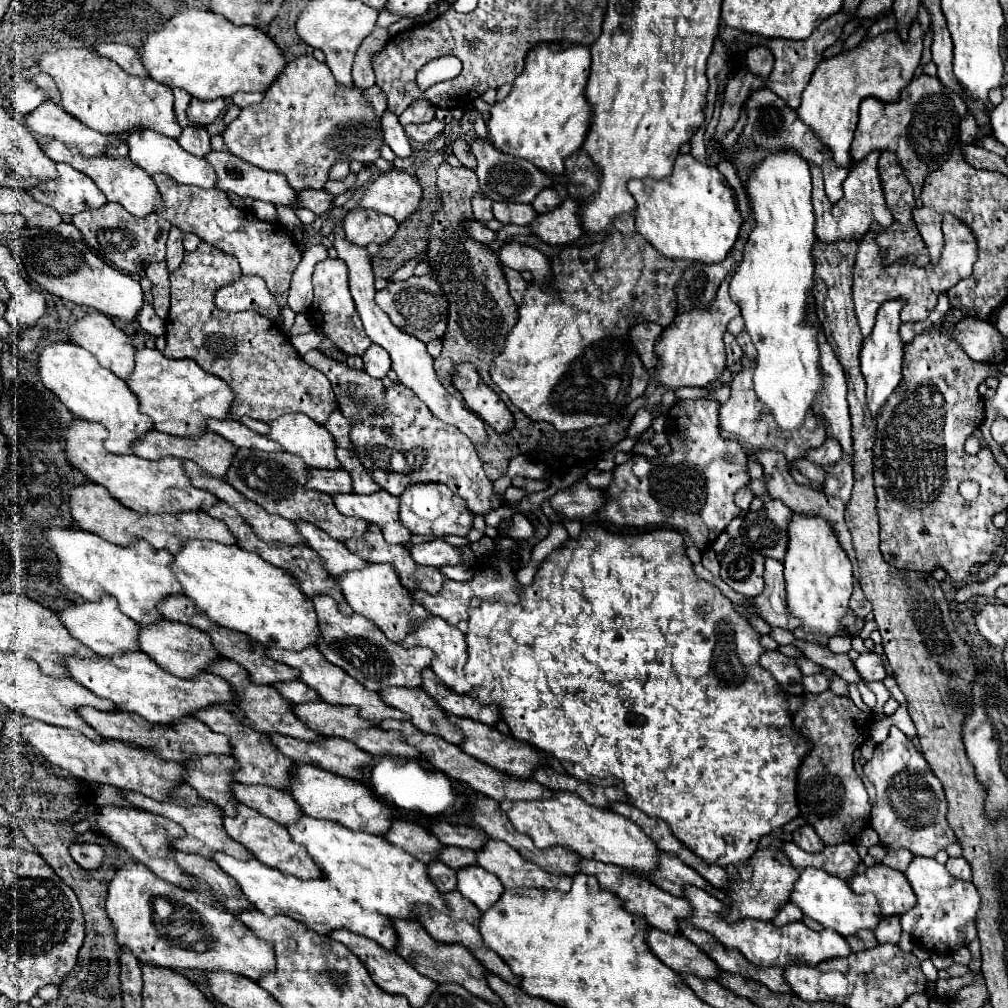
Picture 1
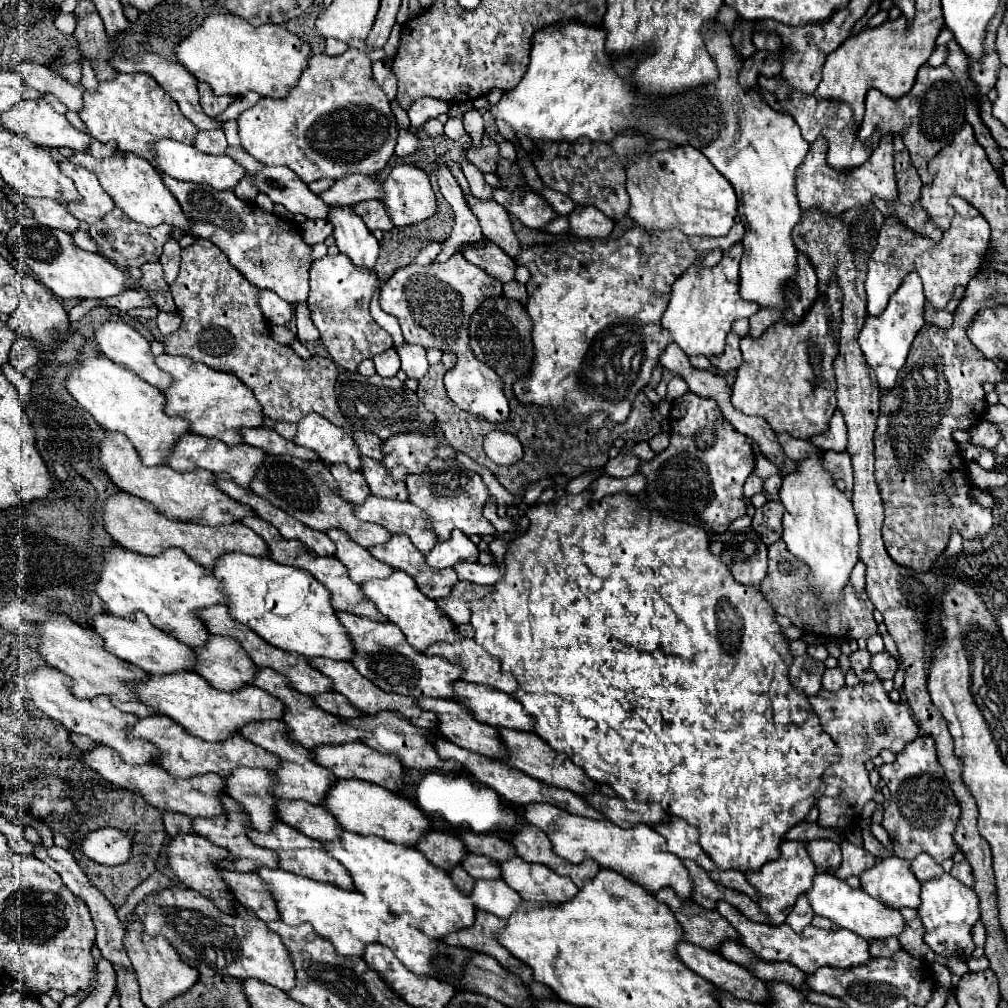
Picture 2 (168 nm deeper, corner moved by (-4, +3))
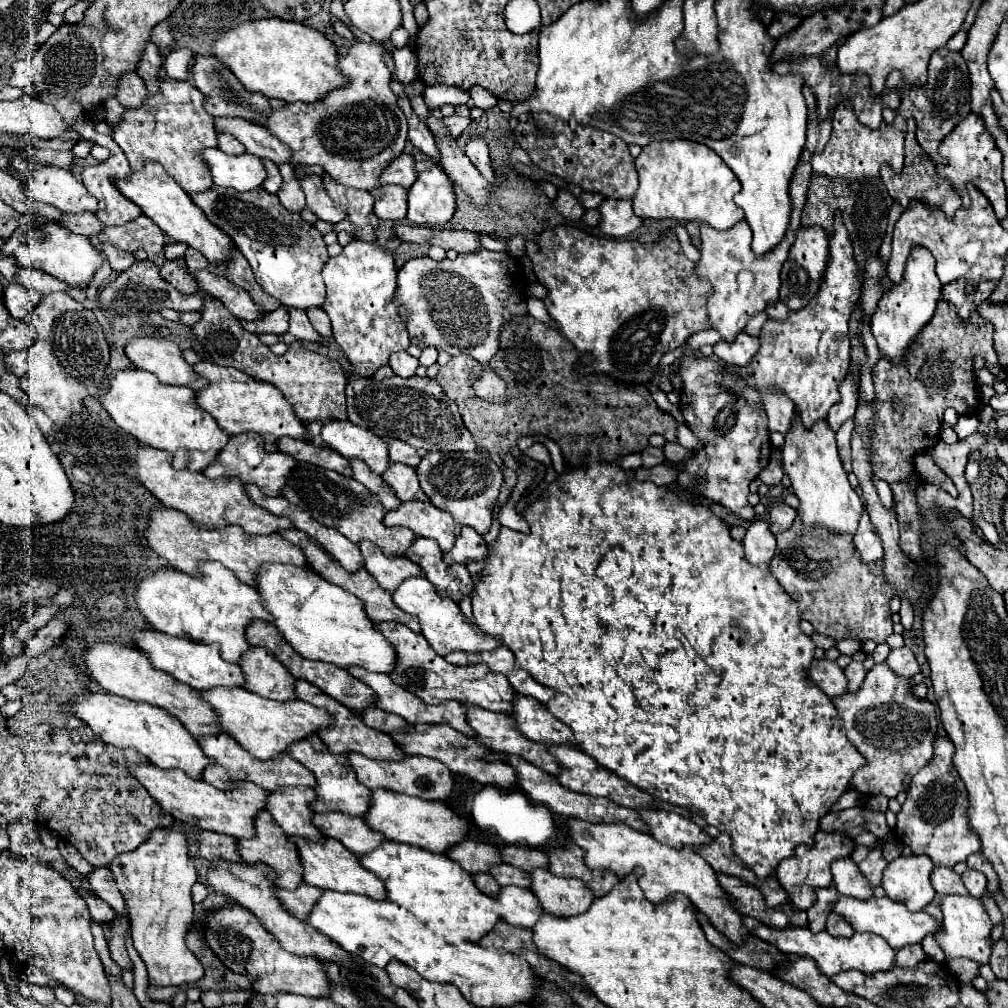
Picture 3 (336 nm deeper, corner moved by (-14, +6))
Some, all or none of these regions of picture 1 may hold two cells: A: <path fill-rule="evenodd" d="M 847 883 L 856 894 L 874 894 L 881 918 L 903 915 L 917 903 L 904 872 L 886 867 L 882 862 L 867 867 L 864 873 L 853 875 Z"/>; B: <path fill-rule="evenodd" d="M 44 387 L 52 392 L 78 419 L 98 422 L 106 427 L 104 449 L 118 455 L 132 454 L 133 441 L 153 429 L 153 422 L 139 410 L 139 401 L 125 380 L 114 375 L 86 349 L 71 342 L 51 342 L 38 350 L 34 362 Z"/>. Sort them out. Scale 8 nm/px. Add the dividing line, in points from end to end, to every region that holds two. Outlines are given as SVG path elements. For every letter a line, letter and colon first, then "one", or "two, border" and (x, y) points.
A: one
B: one

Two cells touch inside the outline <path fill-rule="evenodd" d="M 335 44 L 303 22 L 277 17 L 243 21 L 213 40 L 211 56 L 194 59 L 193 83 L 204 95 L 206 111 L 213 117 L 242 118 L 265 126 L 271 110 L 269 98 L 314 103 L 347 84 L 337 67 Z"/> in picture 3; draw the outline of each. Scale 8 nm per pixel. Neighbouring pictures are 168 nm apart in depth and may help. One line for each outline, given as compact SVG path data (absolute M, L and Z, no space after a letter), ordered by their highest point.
M273 17L243 21L237 27L227 29L223 35L213 40L211 56L226 64L247 91L262 93L265 97L276 98L285 103L314 103L329 91L347 84L347 80L337 67L339 55L335 44L317 29L303 22Z
M202 56L194 59L191 66L193 74L193 83L197 90L204 95L205 108L210 115L216 118L242 118L248 122L257 123L257 125L265 126L267 114L271 110L269 98L262 93L247 91L240 80L236 79L226 64L213 56Z

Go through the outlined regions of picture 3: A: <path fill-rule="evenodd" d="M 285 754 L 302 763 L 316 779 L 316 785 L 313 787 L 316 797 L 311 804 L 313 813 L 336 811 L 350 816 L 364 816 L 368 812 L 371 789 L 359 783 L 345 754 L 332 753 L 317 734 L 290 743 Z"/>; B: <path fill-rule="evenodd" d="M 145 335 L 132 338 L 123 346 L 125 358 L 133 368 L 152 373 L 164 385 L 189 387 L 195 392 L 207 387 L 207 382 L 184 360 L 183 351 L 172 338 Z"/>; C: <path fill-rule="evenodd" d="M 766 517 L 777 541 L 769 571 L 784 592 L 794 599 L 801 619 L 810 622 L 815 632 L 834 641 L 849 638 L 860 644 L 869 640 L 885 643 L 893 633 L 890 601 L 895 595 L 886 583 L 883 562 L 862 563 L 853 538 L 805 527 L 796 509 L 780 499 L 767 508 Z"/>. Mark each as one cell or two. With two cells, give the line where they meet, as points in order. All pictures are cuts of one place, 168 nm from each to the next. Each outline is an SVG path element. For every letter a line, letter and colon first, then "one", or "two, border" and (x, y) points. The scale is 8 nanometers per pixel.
A: one
B: one
C: two, border (798, 517), (788, 528), (775, 535)

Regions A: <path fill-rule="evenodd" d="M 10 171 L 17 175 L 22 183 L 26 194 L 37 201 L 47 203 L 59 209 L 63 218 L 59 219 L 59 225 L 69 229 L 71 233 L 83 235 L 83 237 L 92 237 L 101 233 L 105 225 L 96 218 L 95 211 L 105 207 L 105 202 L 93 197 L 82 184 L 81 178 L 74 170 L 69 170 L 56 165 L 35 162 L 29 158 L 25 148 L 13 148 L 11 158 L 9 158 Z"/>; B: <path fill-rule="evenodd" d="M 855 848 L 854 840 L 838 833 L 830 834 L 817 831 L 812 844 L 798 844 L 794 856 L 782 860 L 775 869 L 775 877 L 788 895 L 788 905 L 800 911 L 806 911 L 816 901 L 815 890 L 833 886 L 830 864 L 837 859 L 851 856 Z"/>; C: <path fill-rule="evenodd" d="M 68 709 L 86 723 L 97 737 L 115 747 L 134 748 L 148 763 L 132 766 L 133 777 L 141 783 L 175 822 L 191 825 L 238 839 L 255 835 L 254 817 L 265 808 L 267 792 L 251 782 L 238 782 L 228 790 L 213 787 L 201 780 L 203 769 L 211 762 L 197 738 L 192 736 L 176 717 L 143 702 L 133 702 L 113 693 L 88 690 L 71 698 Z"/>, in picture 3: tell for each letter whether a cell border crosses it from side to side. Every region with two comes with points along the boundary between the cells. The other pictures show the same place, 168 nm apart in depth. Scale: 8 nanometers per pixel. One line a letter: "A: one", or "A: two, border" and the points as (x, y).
A: two, border (94, 213), (83, 210), (75, 213), (65, 212), (63, 214)
B: one
C: two, border (148, 762), (162, 768), (179, 768), (189, 776), (200, 779)

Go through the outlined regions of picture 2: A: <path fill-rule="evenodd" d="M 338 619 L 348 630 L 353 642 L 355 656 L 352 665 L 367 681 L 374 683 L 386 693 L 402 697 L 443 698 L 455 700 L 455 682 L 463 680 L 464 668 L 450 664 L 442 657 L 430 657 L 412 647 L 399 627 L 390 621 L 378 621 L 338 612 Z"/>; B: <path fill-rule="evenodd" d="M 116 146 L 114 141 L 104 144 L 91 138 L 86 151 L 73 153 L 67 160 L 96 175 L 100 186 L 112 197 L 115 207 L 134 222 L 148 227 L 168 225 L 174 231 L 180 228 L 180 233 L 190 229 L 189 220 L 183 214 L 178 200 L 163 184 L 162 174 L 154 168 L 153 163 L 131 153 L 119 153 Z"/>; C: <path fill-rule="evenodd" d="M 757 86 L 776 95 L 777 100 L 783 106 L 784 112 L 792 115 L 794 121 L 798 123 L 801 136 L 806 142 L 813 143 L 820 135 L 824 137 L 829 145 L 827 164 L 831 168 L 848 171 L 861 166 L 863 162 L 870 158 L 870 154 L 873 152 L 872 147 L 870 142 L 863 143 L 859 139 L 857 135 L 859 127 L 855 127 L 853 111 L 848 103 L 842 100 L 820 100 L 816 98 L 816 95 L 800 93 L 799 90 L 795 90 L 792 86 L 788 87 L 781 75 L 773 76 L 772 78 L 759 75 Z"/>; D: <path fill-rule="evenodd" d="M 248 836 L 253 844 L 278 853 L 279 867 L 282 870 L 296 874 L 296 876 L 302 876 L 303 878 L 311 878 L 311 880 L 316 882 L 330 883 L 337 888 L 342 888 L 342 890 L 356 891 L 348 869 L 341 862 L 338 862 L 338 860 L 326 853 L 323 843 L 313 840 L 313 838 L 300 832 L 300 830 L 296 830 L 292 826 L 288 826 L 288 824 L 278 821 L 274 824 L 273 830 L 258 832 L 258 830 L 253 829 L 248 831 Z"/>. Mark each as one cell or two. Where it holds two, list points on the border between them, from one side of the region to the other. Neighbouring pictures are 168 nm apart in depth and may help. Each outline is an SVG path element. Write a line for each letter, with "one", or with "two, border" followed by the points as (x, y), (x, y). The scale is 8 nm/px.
A: one
B: two, border (84, 151), (88, 151), (97, 158), (109, 156), (115, 151)
C: one
D: one

